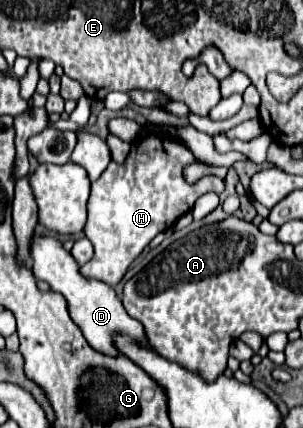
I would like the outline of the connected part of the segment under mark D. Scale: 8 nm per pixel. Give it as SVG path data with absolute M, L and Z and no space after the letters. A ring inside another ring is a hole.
M33 238L33 244L31 244L31 258L33 258L33 274L37 280L45 280L51 290L59 292L65 296L67 304L69 304L69 314L73 318L73 322L81 328L81 332L85 334L87 342L107 354L107 356L123 356L119 350L117 350L117 344L113 342L113 336L115 334L125 334L129 336L133 342L137 342L139 346L145 346L149 348L149 342L145 338L145 328L141 326L141 322L137 322L135 318L131 318L121 300L117 298L117 294L111 294L111 296L105 296L105 290L113 290L111 286L107 286L105 282L99 282L99 280L87 280L79 274L79 266L77 262L73 260L73 256L69 252L63 250L61 242L55 240L55 238Z

